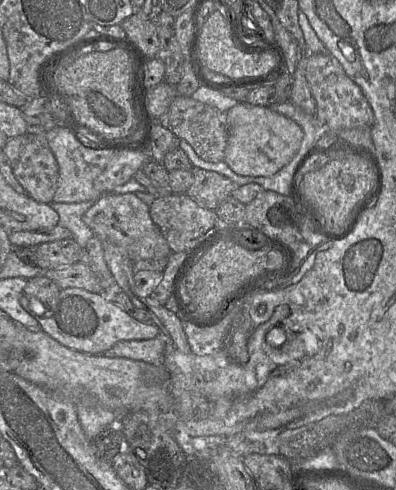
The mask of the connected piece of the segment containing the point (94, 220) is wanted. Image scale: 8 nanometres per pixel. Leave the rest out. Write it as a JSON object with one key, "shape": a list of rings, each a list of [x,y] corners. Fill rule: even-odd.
{"shape":[[[103,193],[83,215],[84,222],[102,242],[111,242],[132,261],[168,258],[171,249],[151,219],[149,206],[135,193]]]}

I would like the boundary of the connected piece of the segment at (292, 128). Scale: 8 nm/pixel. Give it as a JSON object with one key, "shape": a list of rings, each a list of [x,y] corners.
{"shape":[[[239,102],[226,112],[228,140],[224,161],[238,175],[268,177],[286,166],[298,152],[304,132],[294,120],[268,106]]]}

